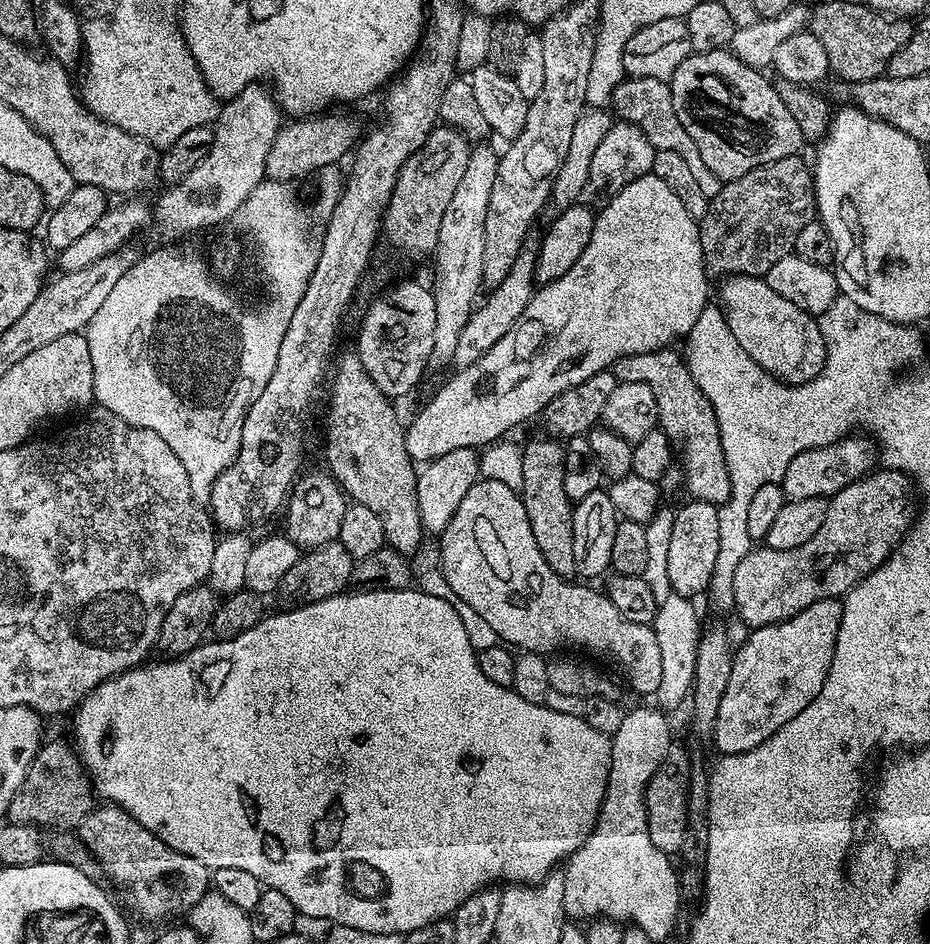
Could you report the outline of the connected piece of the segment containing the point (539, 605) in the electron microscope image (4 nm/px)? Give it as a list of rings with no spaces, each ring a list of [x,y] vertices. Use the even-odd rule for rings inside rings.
[[[483,478],[477,480],[474,486],[470,486],[470,490],[466,490],[466,498],[458,502],[458,510],[454,510],[449,524],[439,534],[438,541],[438,568],[443,572],[446,582],[450,582],[450,590],[454,590],[454,594],[458,594],[458,598],[462,598],[462,602],[466,602],[466,606],[470,606],[470,610],[478,614],[478,618],[484,619],[505,645],[516,650],[541,654],[556,654],[561,650],[581,648],[582,651],[589,652],[584,653],[589,657],[601,656],[602,659],[617,664],[624,671],[624,676],[634,691],[651,695],[658,690],[662,661],[653,625],[622,618],[614,602],[610,602],[603,591],[595,592],[584,585],[587,583],[573,582],[554,574],[554,570],[546,566],[546,558],[542,558],[538,542],[534,542],[534,530],[530,530],[530,518],[526,518],[526,506],[520,500],[517,489],[506,486],[506,482]]]

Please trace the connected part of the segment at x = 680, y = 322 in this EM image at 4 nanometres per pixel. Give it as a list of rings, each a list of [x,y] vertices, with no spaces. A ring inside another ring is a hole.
[[[651,174],[634,178],[634,182],[622,186],[622,190],[615,193],[609,200],[612,201],[604,209],[596,212],[594,234],[590,234],[590,246],[586,246],[586,250],[582,250],[582,258],[578,258],[578,262],[574,262],[574,266],[570,266],[570,270],[566,270],[566,274],[562,274],[562,278],[537,287],[532,293],[522,318],[518,318],[518,322],[514,322],[514,326],[510,330],[506,330],[506,334],[502,334],[502,338],[498,338],[498,342],[494,342],[494,346],[490,350],[486,350],[486,354],[482,354],[482,358],[478,358],[478,362],[467,364],[465,368],[455,371],[455,375],[437,390],[436,397],[413,418],[412,425],[410,423],[407,425],[404,434],[406,450],[413,462],[429,462],[441,458],[450,450],[462,447],[480,450],[487,445],[494,444],[497,440],[507,437],[511,433],[508,432],[511,428],[526,423],[531,416],[539,417],[547,404],[563,391],[586,382],[591,375],[611,369],[612,363],[618,358],[667,348],[675,345],[675,340],[683,341],[690,334],[690,330],[694,330],[694,322],[698,322],[698,314],[702,314],[702,310],[709,307],[710,304],[710,300],[708,300],[710,277],[708,271],[704,269],[698,221],[692,217],[690,210],[686,210],[686,206],[682,206],[678,194],[674,194],[674,190],[670,190],[670,186],[666,186],[666,182],[662,182],[662,178]]]

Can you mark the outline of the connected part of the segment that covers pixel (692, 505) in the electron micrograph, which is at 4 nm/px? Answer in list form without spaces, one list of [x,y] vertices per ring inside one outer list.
[[[689,499],[687,503],[674,512],[667,573],[675,595],[697,598],[707,593],[708,583],[714,574],[714,561],[718,559],[718,507],[694,499]]]

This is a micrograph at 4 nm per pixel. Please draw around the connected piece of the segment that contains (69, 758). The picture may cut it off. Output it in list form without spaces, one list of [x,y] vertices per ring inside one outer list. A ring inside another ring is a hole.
[[[52,740],[41,747],[40,753],[32,760],[30,770],[22,782],[22,786],[14,794],[14,798],[8,807],[7,819],[14,824],[30,824],[41,826],[45,829],[72,830],[77,824],[86,818],[86,814],[94,807],[94,789],[92,781],[87,772],[84,771],[84,764],[73,745],[64,740]]]

